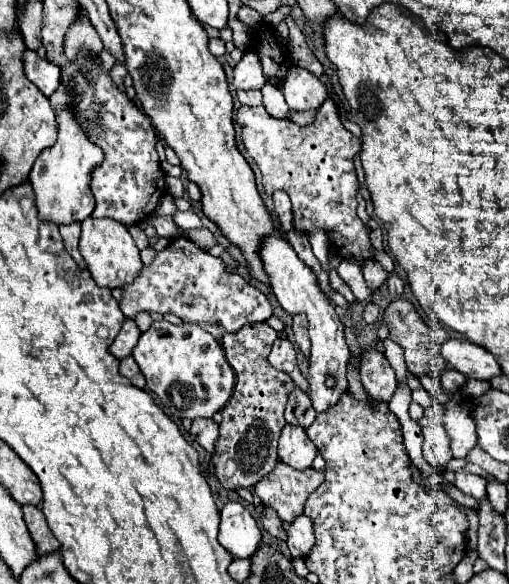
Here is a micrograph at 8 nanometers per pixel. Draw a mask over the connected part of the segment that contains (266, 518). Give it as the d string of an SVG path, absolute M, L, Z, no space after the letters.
M257 506L257 516L259 516L259 520L261 520L263 526L265 526L265 530L267 530L271 536L275 536L275 538L279 538L279 540L287 540L287 532L285 532L283 522L281 522L281 518L277 516L275 510L271 510L269 506Z

